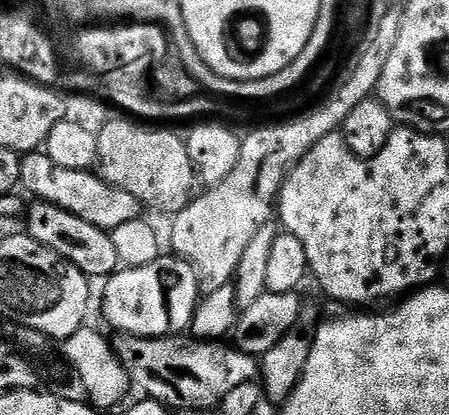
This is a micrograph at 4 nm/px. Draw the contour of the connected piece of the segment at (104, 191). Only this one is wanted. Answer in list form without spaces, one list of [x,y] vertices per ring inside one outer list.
[[[28,153],[23,156],[20,181],[23,190],[36,195],[32,197],[37,200],[58,205],[74,213],[74,217],[82,217],[82,221],[90,221],[90,225],[100,227],[109,233],[118,225],[126,225],[126,221],[134,221],[142,215],[138,197],[126,193],[126,189],[110,185],[91,170],[60,168],[45,153]]]

